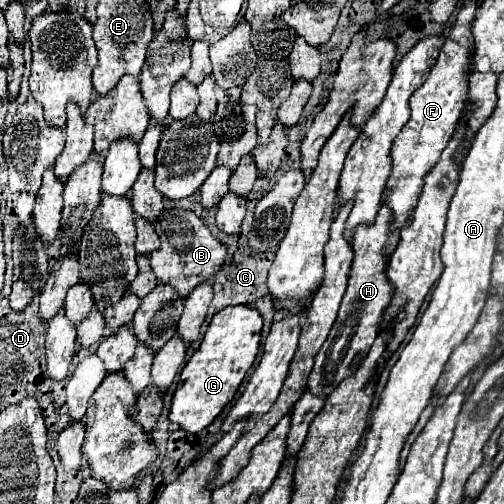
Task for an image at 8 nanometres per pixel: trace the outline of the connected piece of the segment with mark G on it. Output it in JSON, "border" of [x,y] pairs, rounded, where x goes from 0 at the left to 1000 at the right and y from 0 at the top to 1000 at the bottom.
{"border":[[[448,607],[444,615],[425,623],[397,690],[385,698],[385,706],[373,714],[357,742],[353,770],[341,790],[337,837],[357,841],[381,861],[405,853],[413,841],[425,837],[444,806],[468,786],[480,754],[488,750],[496,726],[508,714],[516,690],[516,655],[520,627],[496,607]]]}

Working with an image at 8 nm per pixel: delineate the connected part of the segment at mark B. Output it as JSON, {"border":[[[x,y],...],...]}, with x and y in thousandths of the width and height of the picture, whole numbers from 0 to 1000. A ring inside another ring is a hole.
{"border":[[[325,409],[306,456],[317,472],[317,492],[298,504],[302,536],[317,563],[341,567],[357,591],[369,591],[393,563],[421,556],[444,528],[448,488],[417,464],[405,440],[377,417]]]}

